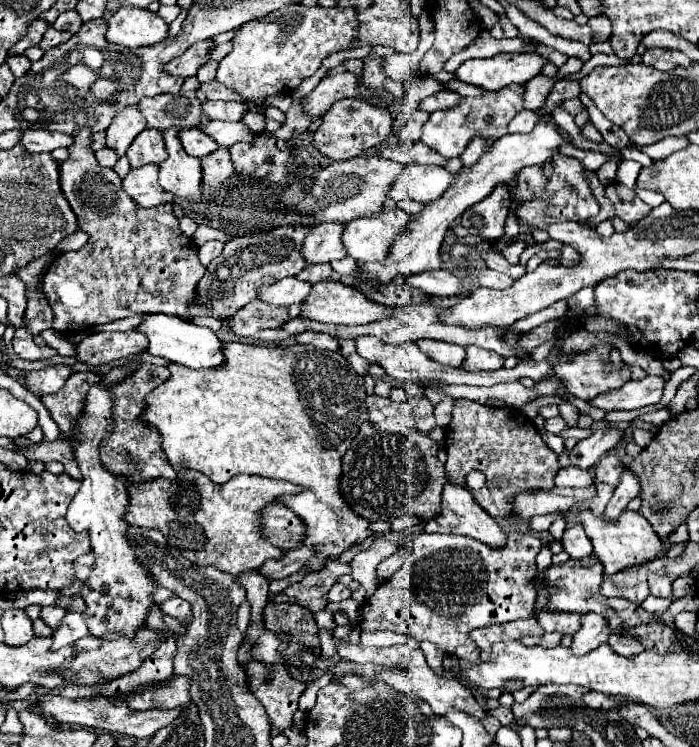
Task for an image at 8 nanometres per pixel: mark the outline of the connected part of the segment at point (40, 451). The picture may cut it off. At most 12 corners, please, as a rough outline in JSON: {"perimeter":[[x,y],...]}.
{"perimeter":[[15,440],[27,460],[59,460],[73,480],[81,480],[69,442],[31,444]]}

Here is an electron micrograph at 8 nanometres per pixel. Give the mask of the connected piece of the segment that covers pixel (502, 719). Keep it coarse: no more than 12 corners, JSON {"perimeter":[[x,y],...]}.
{"perimeter":[[499,706],[487,709],[502,726],[514,722],[511,707]]}

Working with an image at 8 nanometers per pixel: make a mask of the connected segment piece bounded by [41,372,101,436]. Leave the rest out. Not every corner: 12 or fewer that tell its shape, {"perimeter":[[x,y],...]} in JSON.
{"perimeter":[[75,372],[59,392],[41,398],[65,436],[83,416],[87,392],[101,382]]}

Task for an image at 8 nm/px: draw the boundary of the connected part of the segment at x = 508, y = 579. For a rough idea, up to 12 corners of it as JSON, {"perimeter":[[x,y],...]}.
{"perimeter":[[419,534],[361,628],[479,662],[473,628],[527,618],[541,540]]}

